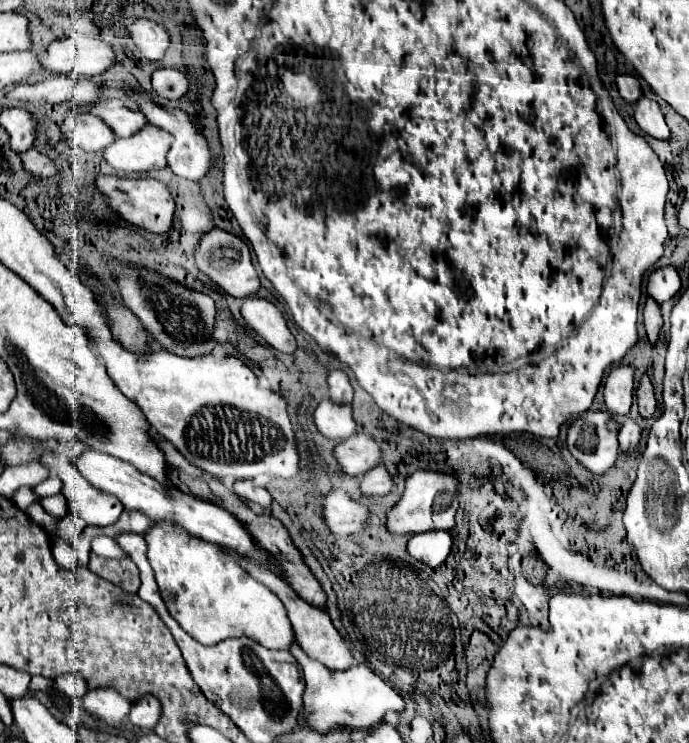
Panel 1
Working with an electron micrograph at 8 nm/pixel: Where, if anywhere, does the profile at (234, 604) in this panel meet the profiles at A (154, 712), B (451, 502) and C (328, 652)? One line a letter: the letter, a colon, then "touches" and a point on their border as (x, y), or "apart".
A: apart
B: apart
C: touches (268, 588)

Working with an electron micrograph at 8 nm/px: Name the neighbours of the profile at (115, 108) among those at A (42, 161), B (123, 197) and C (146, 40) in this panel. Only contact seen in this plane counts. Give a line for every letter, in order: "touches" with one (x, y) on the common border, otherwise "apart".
A: apart
B: apart
C: apart

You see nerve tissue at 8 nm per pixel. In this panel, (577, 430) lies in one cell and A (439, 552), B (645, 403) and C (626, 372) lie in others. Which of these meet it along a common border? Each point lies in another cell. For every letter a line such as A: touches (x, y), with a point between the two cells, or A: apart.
A: apart
B: apart
C: touches (612, 415)

